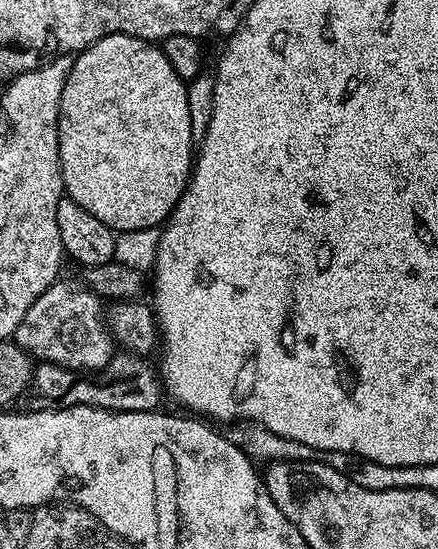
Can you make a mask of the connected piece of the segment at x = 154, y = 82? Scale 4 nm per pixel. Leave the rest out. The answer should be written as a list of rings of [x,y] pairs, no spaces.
[[[107,35],[79,52],[62,89],[58,117],[60,172],[67,198],[82,205],[86,213],[94,213],[116,233],[159,228],[176,208],[194,166],[187,96],[188,83],[174,73],[155,42],[133,35]]]

